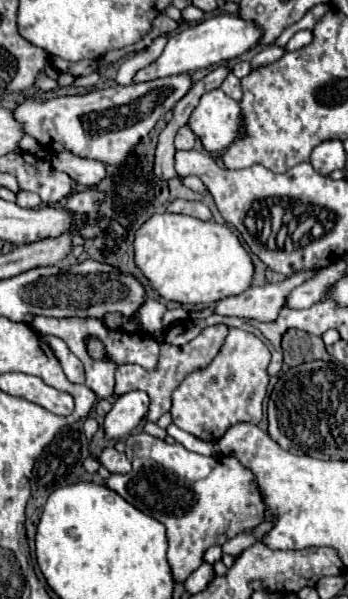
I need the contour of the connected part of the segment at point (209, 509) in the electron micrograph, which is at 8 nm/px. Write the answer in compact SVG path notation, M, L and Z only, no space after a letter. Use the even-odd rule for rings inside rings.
M142 431L142 433L136 433L136 435L130 435L130 437L126 439L126 455L128 455L128 459L130 459L130 463L132 463L132 471L126 473L126 475L110 475L110 479L106 479L104 483L106 483L110 489L114 489L118 495L122 495L130 505L134 505L134 507L140 509L142 513L146 513L146 515L158 519L158 521L166 527L166 535L168 535L168 563L170 563L174 581L180 581L180 583L186 581L186 577L188 577L194 569L198 569L198 567L202 565L202 555L204 555L204 551L206 551L210 545L222 545L226 539L230 539L230 537L234 537L234 535L238 535L238 533L242 533L242 531L252 531L252 529L256 529L256 527L262 523L262 513L264 513L262 495L258 493L258 487L256 487L256 483L254 483L254 475L252 475L246 467L242 467L238 459L234 459L234 457L224 457L224 455L204 457L204 455L198 455L198 453L192 453L192 451L184 449L180 443L172 443L172 445L170 445L170 443L166 443L166 441L162 441L162 439L156 439L156 437L152 437L152 435L144 433L144 431Z

